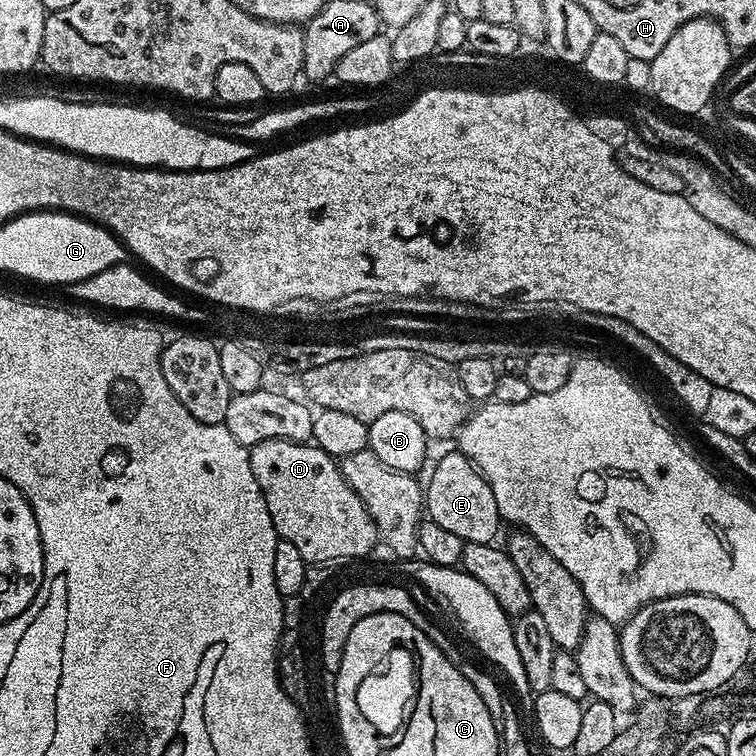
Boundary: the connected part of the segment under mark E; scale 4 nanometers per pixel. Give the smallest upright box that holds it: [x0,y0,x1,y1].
[424,450,502,544]

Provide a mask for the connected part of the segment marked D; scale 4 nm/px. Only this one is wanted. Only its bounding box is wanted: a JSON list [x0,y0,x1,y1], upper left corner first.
[248,440,378,566]

